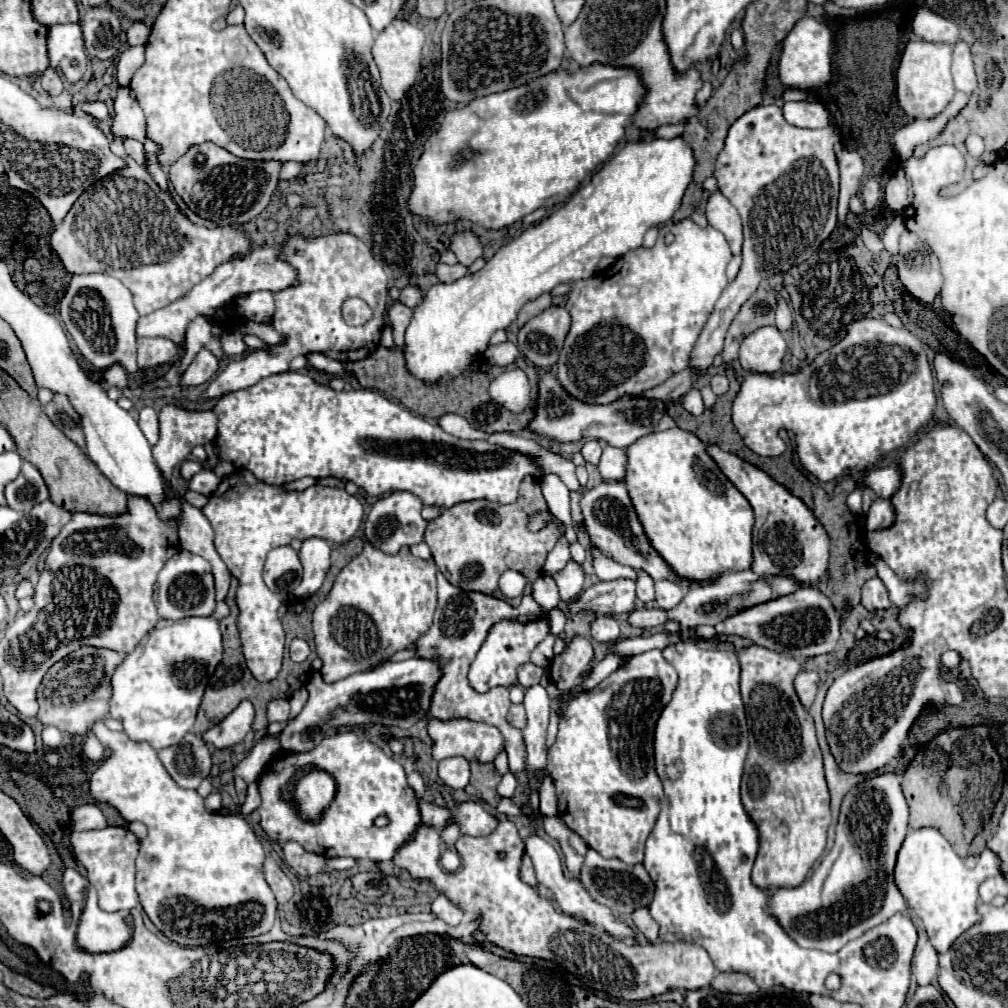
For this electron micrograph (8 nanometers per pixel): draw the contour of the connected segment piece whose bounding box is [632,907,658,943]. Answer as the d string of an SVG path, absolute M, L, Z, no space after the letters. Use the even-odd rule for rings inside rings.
M646 907L634 909L632 919L634 919L636 927L638 927L638 929L640 929L640 931L642 931L642 933L652 941L652 943L658 941L658 927L656 927L656 923L654 923L654 919L650 917L650 913L648 913Z

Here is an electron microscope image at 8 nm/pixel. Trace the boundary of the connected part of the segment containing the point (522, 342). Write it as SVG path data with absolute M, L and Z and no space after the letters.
M548 307L518 333L518 347L536 367L552 367L570 329L570 315L562 307Z

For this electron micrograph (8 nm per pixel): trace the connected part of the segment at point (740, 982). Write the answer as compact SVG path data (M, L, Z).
M718 973L710 983L716 991L724 993L756 993L760 987L744 973Z

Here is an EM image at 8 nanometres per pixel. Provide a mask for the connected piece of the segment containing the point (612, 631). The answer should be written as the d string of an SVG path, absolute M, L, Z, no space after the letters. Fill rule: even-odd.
M596 617L596 621L592 623L592 639L598 643L606 643L612 645L616 643L620 637L620 627L618 621L614 617Z

